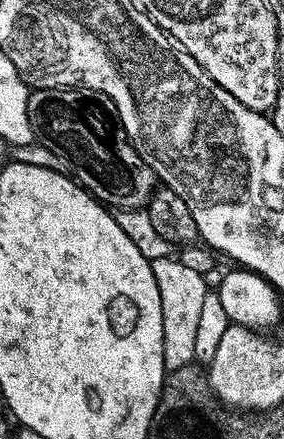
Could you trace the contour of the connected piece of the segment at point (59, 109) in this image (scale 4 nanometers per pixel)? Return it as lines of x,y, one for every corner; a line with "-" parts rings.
62,87
60,89
33,89
29,95
29,102
27,103
27,115
29,122
33,128
34,134
39,138
39,143
56,155
58,162
63,166
64,172
72,177
82,189
87,190
92,197
97,198
102,205
108,207
110,210
123,209
142,209
144,210
149,204
149,198
153,195
153,190
158,188
159,182
157,176
151,171
151,167
147,167
147,163
143,163
143,159
135,151
135,147
129,142
129,136
125,134
125,128
121,126
121,120
117,114
115,103
111,103
111,99
107,99
107,95
96,93
90,89
79,89
76,87

